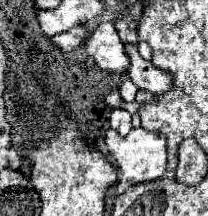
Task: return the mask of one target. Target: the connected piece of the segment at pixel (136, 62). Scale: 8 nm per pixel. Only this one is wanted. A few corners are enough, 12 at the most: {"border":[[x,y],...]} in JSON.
{"border":[[125,46],[129,78],[139,90],[165,94],[173,74],[143,60],[137,46]]}

